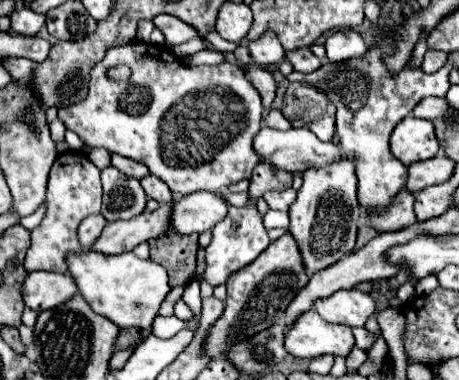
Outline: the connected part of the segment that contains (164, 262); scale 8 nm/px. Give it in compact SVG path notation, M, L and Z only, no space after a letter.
M169 234L149 242L151 260L161 264L169 272L171 286L185 286L193 278L195 252L199 248L197 238L199 234L189 234L189 236Z

